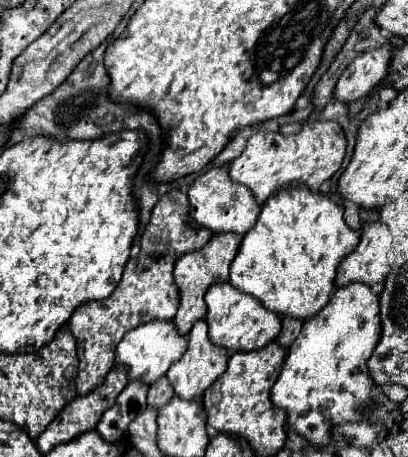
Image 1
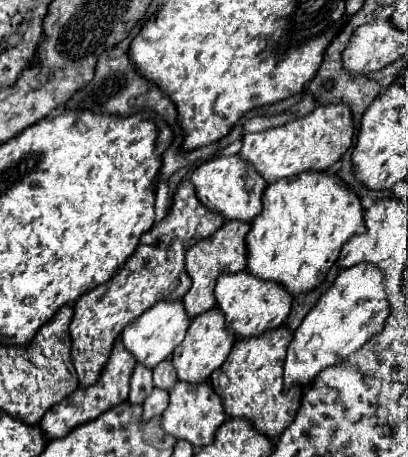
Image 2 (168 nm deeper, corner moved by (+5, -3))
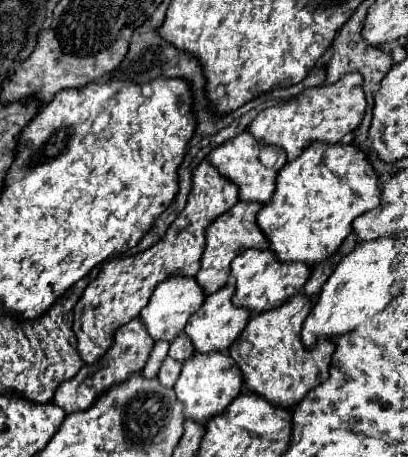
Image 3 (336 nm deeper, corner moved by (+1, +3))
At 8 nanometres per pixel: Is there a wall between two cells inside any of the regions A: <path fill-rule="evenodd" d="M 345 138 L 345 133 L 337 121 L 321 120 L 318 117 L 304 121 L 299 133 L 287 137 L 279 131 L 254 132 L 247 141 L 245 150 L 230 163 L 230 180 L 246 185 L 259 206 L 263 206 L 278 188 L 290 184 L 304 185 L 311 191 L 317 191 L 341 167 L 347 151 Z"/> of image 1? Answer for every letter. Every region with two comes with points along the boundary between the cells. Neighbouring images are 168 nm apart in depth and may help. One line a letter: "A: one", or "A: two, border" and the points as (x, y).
A: one

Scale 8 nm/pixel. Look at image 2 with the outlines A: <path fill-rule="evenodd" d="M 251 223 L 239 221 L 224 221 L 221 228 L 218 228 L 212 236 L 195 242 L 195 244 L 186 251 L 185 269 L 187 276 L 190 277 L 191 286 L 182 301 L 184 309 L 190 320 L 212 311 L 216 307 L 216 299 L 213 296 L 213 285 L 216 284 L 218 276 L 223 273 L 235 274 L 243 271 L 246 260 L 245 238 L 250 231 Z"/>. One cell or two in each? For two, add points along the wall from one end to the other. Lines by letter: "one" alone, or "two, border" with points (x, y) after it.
A: one

